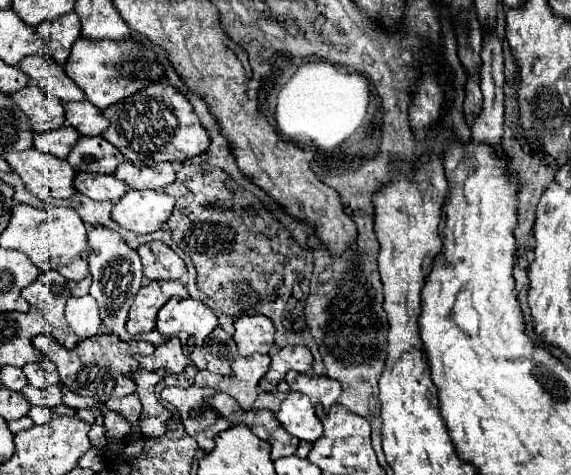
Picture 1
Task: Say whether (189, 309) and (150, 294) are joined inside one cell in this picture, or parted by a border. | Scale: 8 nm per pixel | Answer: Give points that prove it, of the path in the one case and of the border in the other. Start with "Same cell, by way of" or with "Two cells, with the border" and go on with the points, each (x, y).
Two cells, with the border (156, 329), (159, 311), (167, 301), (176, 296), (185, 299), (190, 298)

